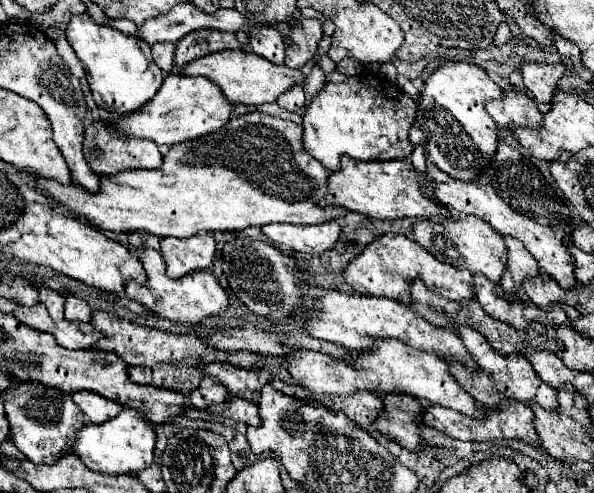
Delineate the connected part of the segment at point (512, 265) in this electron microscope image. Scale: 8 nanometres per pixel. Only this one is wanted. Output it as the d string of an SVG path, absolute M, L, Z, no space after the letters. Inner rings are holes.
M503 236L503 242L507 246L507 268L505 268L505 274L499 284L505 292L515 294L527 276L537 274L539 266L535 262L535 258L521 246L519 240L515 240L511 236Z

